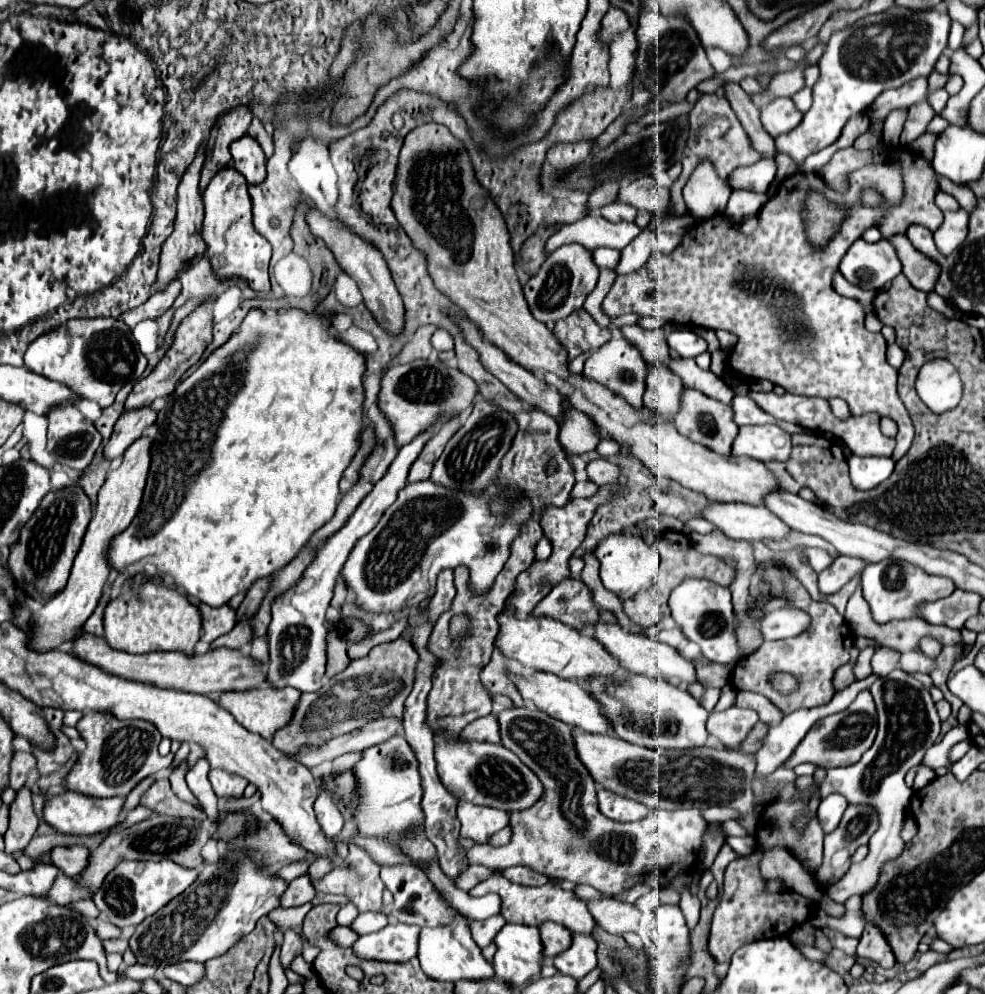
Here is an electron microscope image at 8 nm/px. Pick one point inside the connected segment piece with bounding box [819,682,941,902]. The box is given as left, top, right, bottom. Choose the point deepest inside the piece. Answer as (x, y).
(908, 725)

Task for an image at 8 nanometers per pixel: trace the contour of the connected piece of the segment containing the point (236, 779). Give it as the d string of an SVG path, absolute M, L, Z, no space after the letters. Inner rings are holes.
M211 768L209 780L211 780L211 786L213 786L213 790L219 798L223 798L223 796L241 798L243 790L247 786L245 778L241 778L237 774L231 774L231 772L225 772L221 768Z

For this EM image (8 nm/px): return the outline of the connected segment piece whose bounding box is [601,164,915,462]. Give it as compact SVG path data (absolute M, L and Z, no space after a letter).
M867 164L865 168L859 168L855 170L853 174L863 174L863 186L877 186L877 196L881 198L881 206L863 206L861 202L857 200L849 200L845 202L847 204L847 216L845 220L841 222L839 226L839 232L833 236L833 240L829 242L829 246L823 250L823 252L813 252L811 248L811 242L807 238L807 232L805 232L805 220L803 220L803 208L805 208L805 202L809 198L809 192L811 192L811 186L825 186L823 178L819 174L811 174L811 172L797 172L793 174L791 178L783 180L777 194L773 198L769 198L769 202L761 208L759 212L759 226L757 230L751 234L751 236L743 236L735 230L733 222L727 218L727 216L713 216L713 218L707 218L707 220L697 220L689 230L687 234L683 236L681 244L671 252L671 254L651 254L651 258L647 260L647 264L627 276L617 276L617 280L613 282L609 294L605 296L603 300L603 312L605 316L609 318L617 318L621 314L637 314L637 316L653 316L653 318L659 318L663 322L673 322L673 324L683 324L683 326L705 326L705 328L711 328L711 330L727 330L727 332L733 332L739 342L735 344L735 348L731 350L731 364L729 368L747 378L747 380L769 380L777 386L783 386L787 392L791 394L803 394L803 396L819 396L819 398L843 398L847 404L849 404L850 412L852 415L860 416L865 414L865 412L877 412L879 416L889 416L893 418L898 426L898 432L895 437L896 447L893 451L892 459L897 462L901 459L911 447L914 436L915 429L912 420L901 402L901 398L897 396L897 370L893 366L887 364L885 360L885 350L887 350L887 344L885 344L885 338L881 334L873 334L865 328L865 308L859 300L855 298L845 298L845 296L839 296L833 286L831 286L831 276L833 272L837 270L837 264L841 260L841 256L847 252L847 248L863 236L863 232L871 226L877 226L881 222L881 218L885 216L885 212L897 204L901 204L903 196L905 196L905 184L903 184L903 174L901 174L901 166L899 164Z

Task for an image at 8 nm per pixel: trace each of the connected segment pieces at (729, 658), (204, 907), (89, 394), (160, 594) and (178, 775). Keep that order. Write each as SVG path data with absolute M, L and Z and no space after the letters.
M685 578L679 586L673 588L669 596L669 608L671 608L671 616L677 622L677 626L683 630L683 634L691 642L695 642L701 648L705 658L713 662L725 662L725 664L737 662L739 652L737 652L737 640L733 636L735 612L731 606L729 588L723 588L721 584L713 580Z
M229 850L225 862L219 862L215 868L205 866L195 884L135 928L133 936L137 936L139 964L165 968L185 960L207 962L225 954L255 928L261 916L279 906L279 896L285 892L287 882L271 874L261 874L259 866L249 860L249 854L241 852L243 850Z
M73 318L65 324L59 324L57 328L41 334L39 338L35 338L27 350L25 350L25 356L23 356L23 362L25 366L35 372L35 374L41 374L41 376L47 376L49 380L53 382L59 382L59 384L65 384L73 394L81 396L81 398L89 398L89 400L95 400L101 408L107 408L113 404L115 400L115 394L129 382L129 384L135 384L141 376L143 376L143 370L147 366L147 358L139 352L139 346L131 334L131 328L121 322L121 320L115 320L115 318Z
M135 576L133 582L127 582L123 586L123 590L117 598L109 600L109 604L105 608L103 628L105 628L107 644L117 650L125 650L131 654L145 654L145 652L153 652L153 650L181 650L181 652L193 654L193 646L201 638L201 614L183 594L169 588L161 580L153 580L153 578L145 580L141 576Z
M181 762L179 766L173 768L173 772L171 772L171 776L169 776L169 780L171 780L171 788L173 788L173 792L175 792L181 800L199 806L197 798L191 794L191 790L189 790L187 784L185 784L185 774L187 774L187 770L189 770L187 762Z

